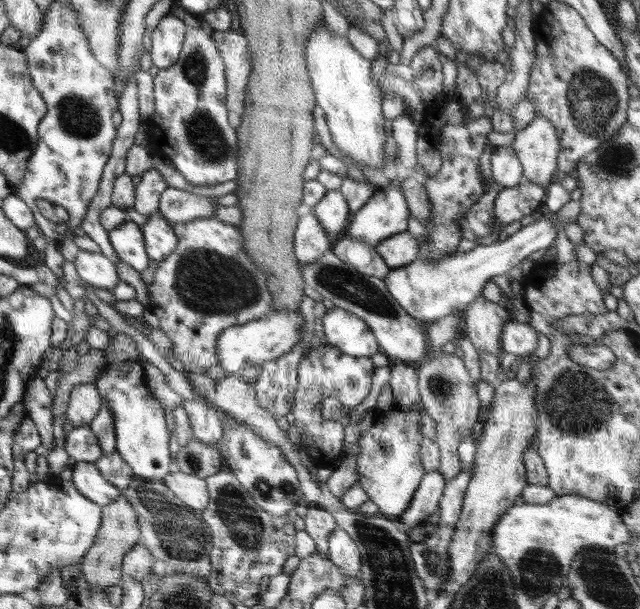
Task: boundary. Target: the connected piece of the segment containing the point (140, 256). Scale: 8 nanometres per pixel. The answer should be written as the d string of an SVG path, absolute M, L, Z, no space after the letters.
M125 221L109 232L109 240L117 257L140 273L148 267L142 230L137 223Z

